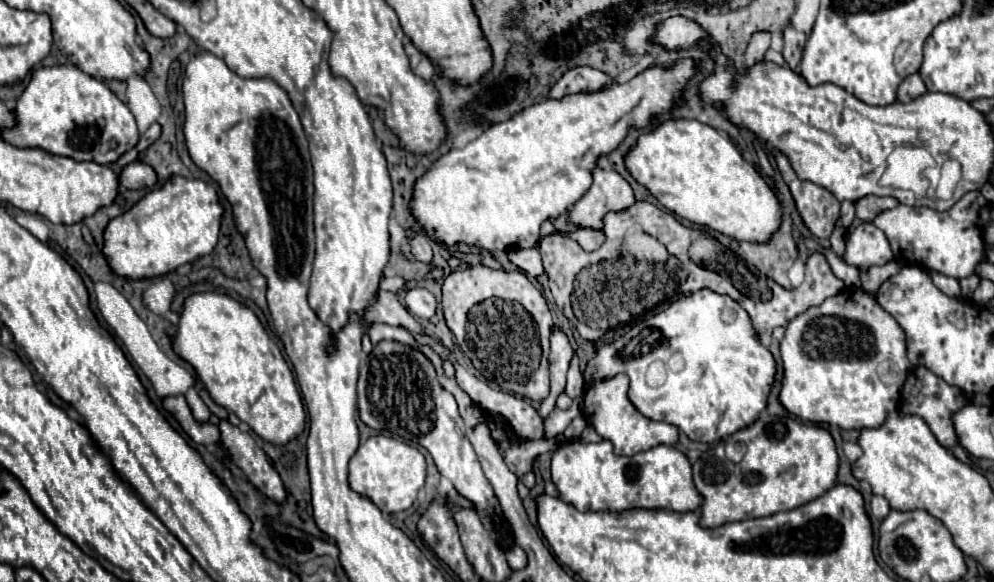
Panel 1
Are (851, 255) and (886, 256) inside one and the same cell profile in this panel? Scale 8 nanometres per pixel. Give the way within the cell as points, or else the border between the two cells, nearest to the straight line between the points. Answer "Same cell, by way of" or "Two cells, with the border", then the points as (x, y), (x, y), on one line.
Same cell, by way of (869, 256)

